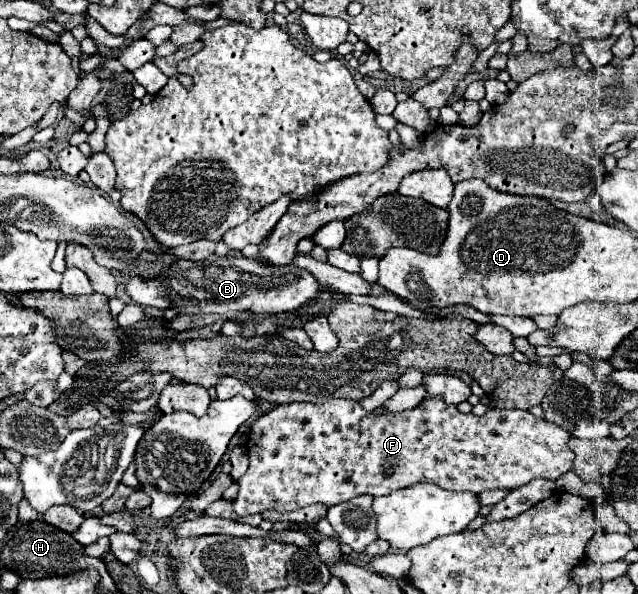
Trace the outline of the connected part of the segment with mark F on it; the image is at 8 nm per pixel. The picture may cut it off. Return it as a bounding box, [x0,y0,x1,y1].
[235,397,575,515]

